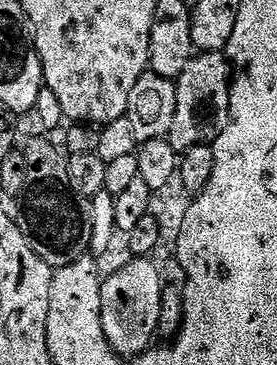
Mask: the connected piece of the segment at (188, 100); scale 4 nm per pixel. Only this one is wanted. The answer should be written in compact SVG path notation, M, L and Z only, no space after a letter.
M197 52L180 76L175 78L177 87L177 114L170 140L177 151L187 151L196 145L215 142L220 132L228 126L232 108L232 82L234 69L220 53Z

